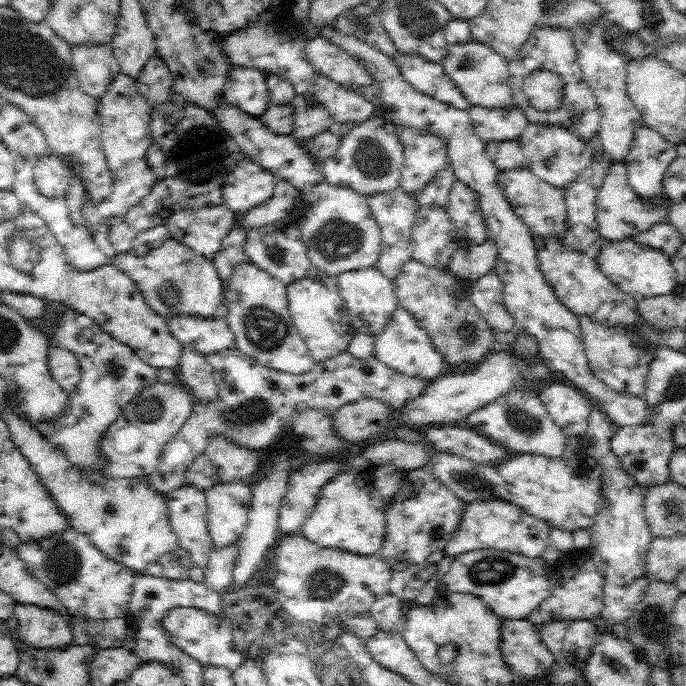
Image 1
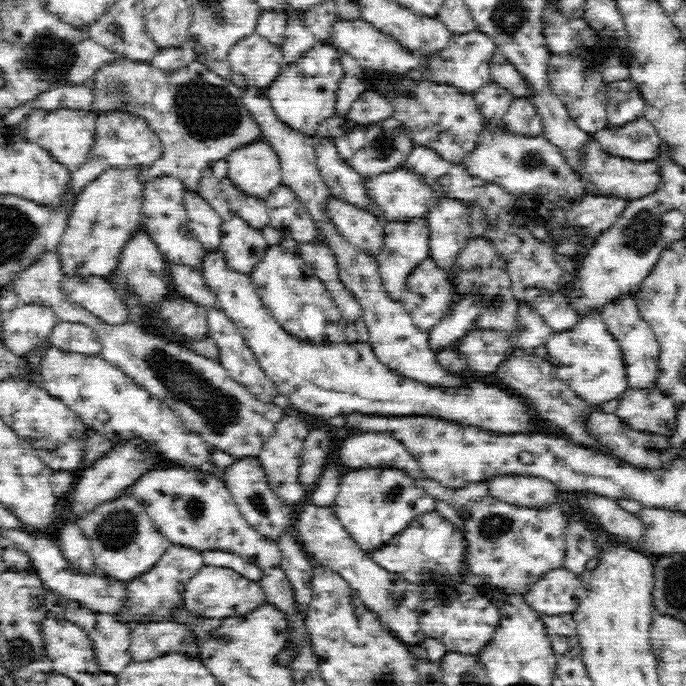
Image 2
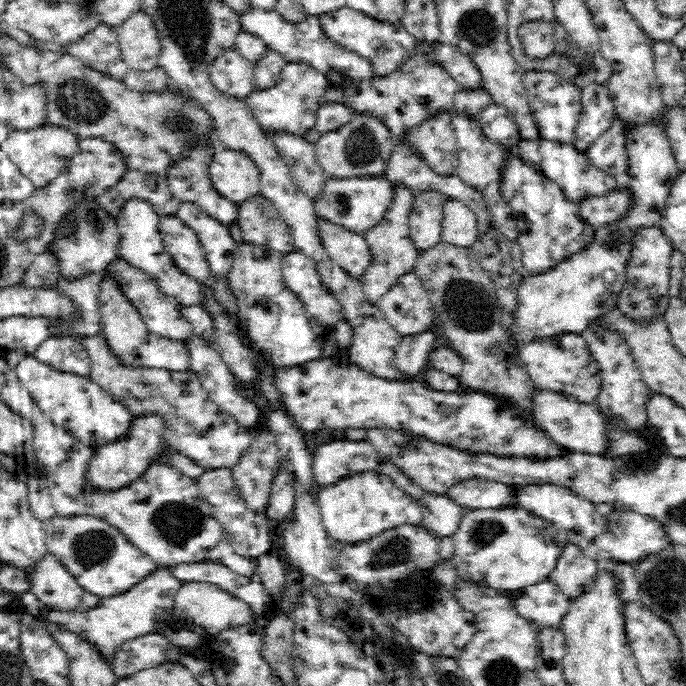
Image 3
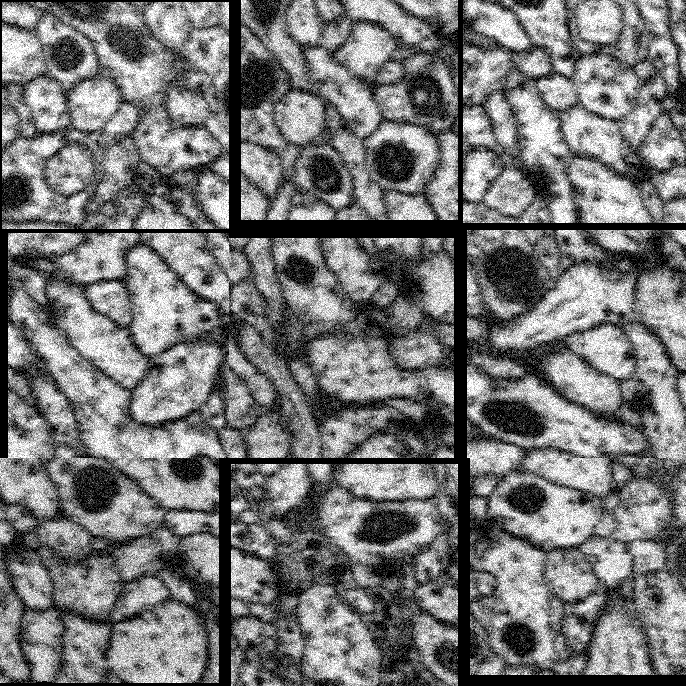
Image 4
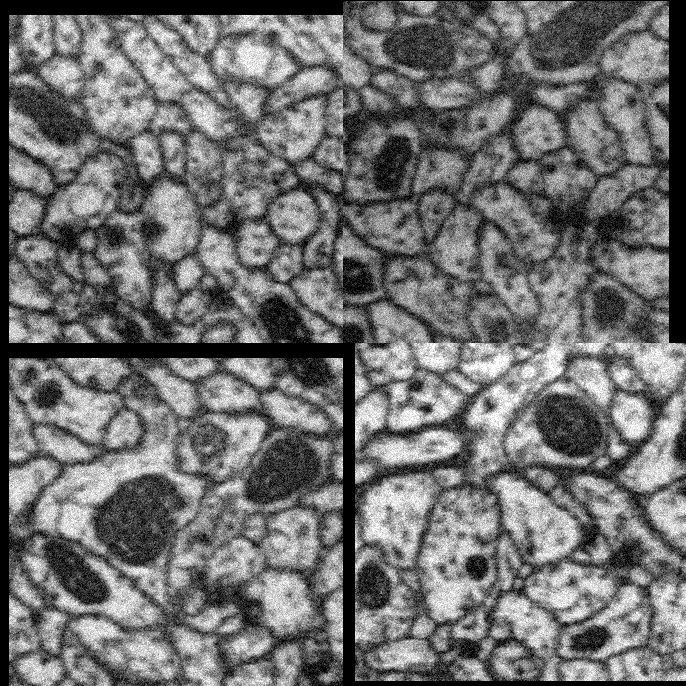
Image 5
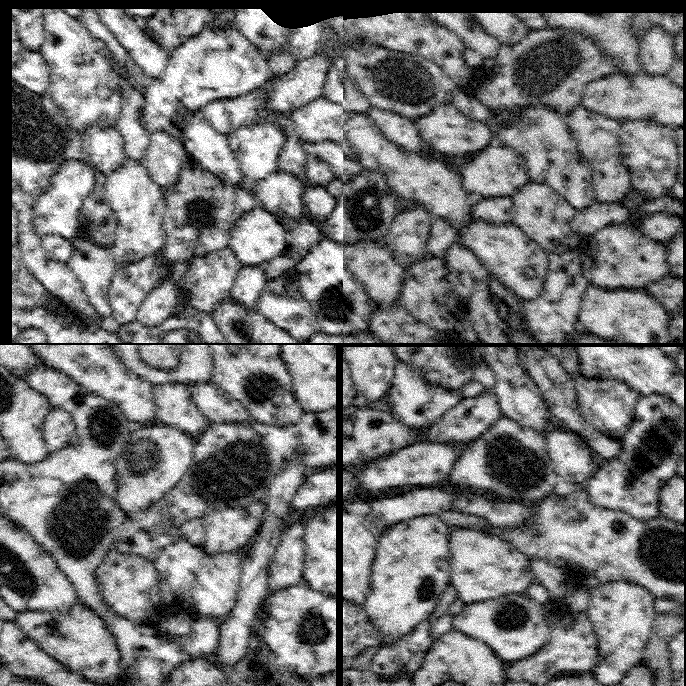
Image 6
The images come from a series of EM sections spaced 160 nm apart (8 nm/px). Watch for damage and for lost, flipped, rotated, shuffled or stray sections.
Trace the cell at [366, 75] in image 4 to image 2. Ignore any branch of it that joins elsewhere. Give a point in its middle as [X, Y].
[304, 95]

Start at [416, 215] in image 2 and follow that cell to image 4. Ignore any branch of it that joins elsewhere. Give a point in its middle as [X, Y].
[403, 157]

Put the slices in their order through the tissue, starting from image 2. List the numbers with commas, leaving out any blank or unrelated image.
2, 3, 4, 1, 6, 5

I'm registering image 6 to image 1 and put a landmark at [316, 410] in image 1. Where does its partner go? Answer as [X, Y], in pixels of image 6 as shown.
[308, 458]

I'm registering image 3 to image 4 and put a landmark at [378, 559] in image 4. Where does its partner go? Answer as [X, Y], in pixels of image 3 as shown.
[363, 592]

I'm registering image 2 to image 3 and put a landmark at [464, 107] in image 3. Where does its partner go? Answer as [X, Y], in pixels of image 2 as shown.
[491, 103]

